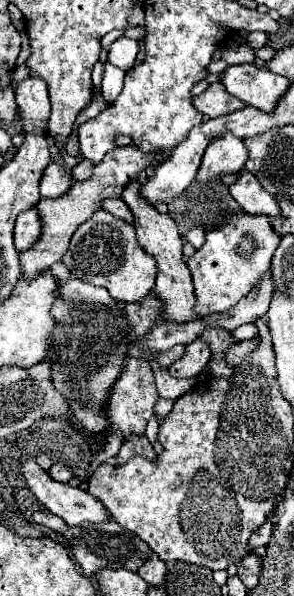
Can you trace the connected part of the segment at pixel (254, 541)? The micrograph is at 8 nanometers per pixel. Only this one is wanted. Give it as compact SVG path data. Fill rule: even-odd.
M271 521L263 523L263 525L249 537L249 549L253 549L253 547L265 547L265 545L269 543L269 539L271 539L271 529L273 529L273 523L271 523Z

